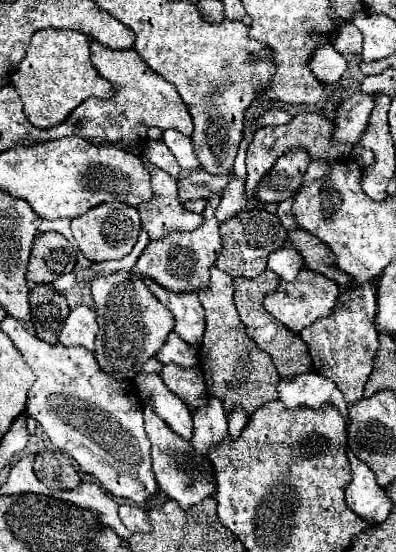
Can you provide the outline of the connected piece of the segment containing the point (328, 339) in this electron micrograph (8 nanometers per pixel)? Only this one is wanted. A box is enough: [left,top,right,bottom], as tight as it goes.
[299,285,379,405]

